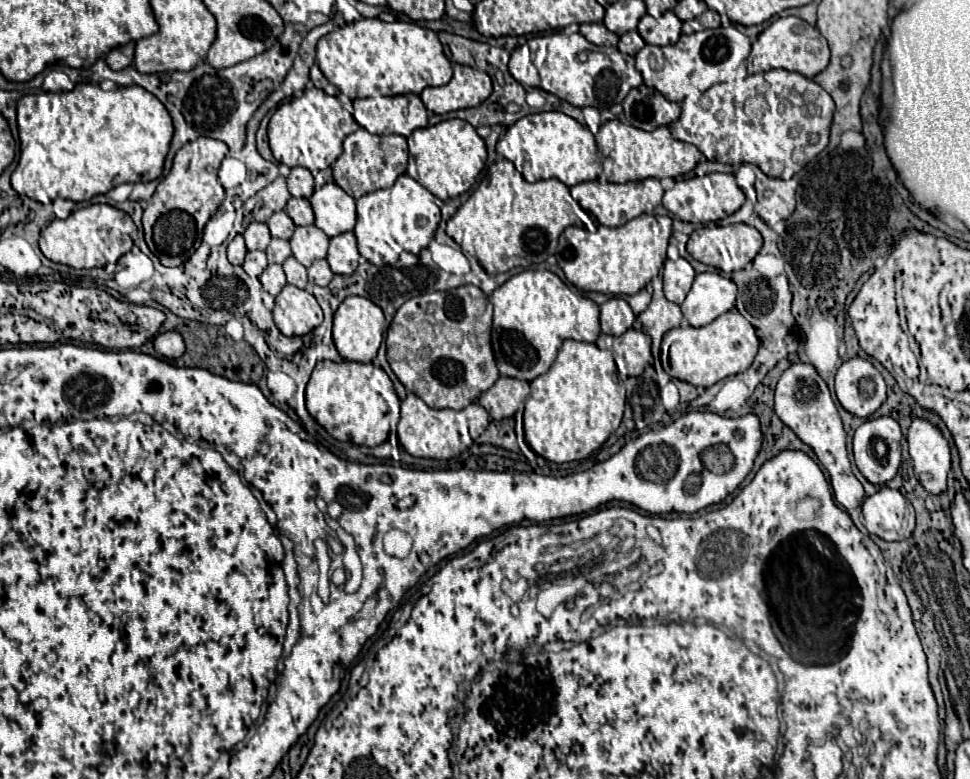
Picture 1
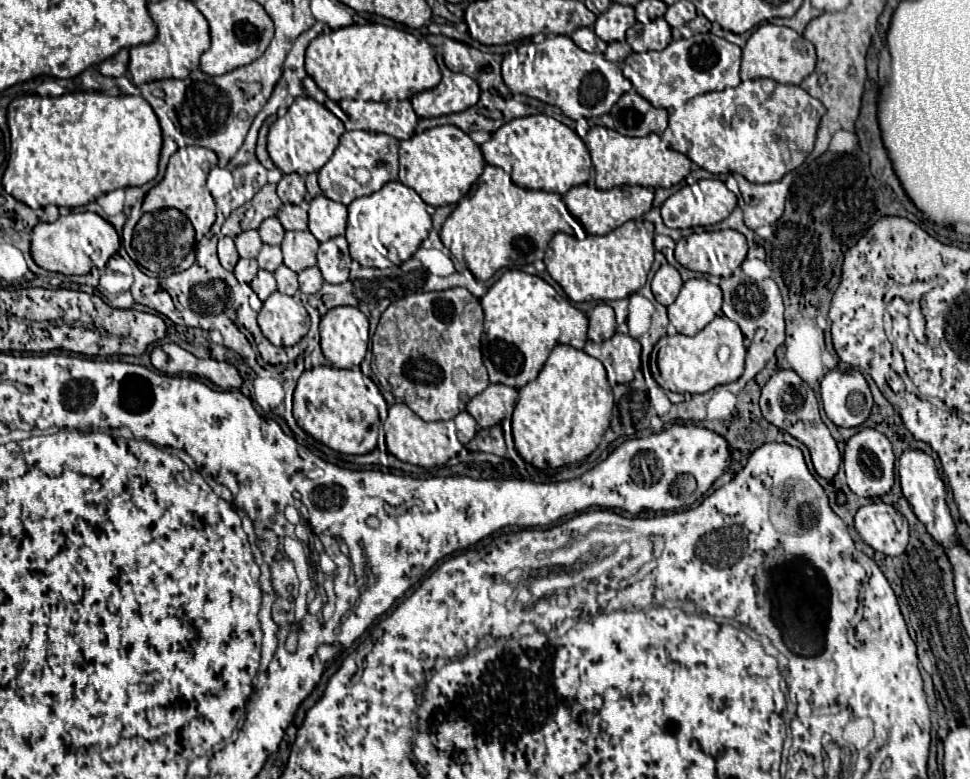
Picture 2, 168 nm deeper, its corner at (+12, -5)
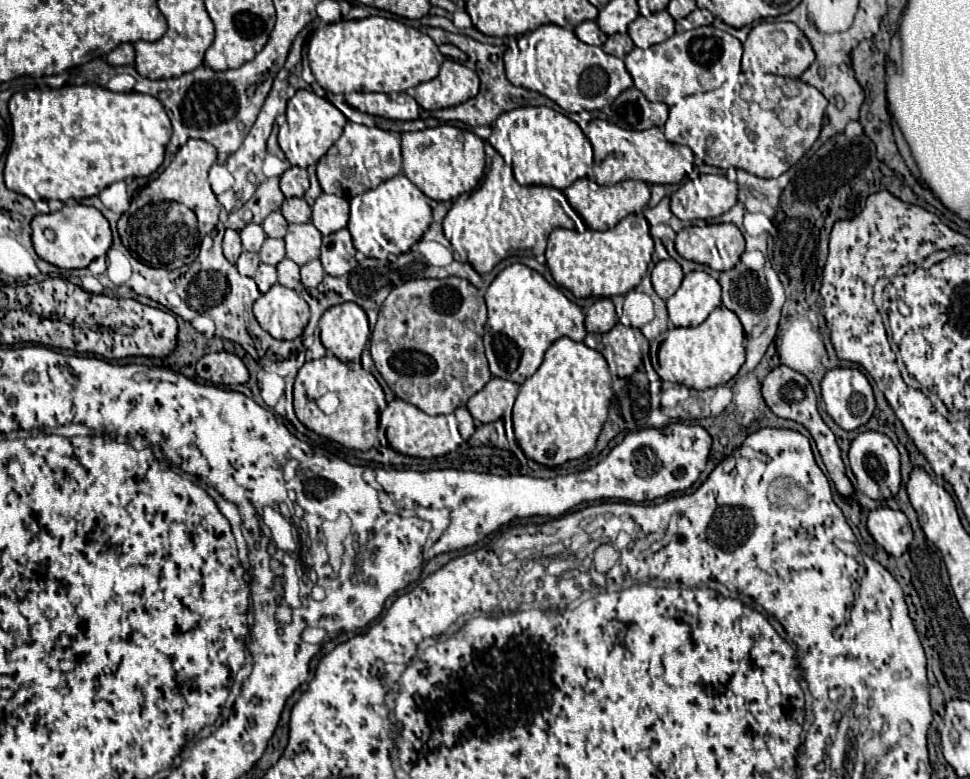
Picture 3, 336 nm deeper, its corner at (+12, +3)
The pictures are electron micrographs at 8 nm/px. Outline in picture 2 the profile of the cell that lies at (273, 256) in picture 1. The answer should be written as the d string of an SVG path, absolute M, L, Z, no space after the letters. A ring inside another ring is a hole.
M263 244L259 256L257 256L257 262L259 262L259 268L261 270L267 270L267 272L275 272L281 264L283 264L283 254L281 254L281 248L279 246L269 246L269 244Z

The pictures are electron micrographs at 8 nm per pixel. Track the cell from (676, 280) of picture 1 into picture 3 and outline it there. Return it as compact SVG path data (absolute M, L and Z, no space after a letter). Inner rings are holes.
M673 258L657 262L657 266L655 266L653 272L651 272L653 288L655 288L655 292L657 292L663 300L671 298L671 296L677 292L681 280L683 280L683 270L681 270L681 266L679 266Z

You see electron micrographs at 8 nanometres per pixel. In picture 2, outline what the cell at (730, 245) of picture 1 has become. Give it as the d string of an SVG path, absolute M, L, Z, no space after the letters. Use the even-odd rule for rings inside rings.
M717 230L717 232L693 232L685 238L681 238L675 246L675 258L681 266L703 272L703 274L713 274L713 276L731 276L735 268L741 266L747 254L747 240L743 240L741 232L735 230Z

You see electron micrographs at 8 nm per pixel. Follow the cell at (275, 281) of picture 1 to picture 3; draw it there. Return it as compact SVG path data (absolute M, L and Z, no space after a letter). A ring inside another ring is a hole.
M259 264L257 272L255 272L255 282L259 286L259 292L267 292L271 286L277 284L277 270L275 266L269 266L269 264Z

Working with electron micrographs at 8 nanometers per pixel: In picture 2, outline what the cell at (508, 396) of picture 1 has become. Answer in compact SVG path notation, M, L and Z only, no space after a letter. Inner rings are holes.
M489 384L467 404L467 412L477 420L481 428L491 428L513 414L515 402L515 388L509 388L505 384Z

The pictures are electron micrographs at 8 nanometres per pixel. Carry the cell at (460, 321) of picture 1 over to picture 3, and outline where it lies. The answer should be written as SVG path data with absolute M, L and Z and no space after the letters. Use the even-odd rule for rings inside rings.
M455 276L443 280L409 280L391 290L379 310L369 348L375 368L401 400L417 406L429 416L451 414L455 408L467 404L467 400L491 380L487 358L483 354L483 338L479 340L477 336L477 332L483 336L485 320L485 300L471 282Z

